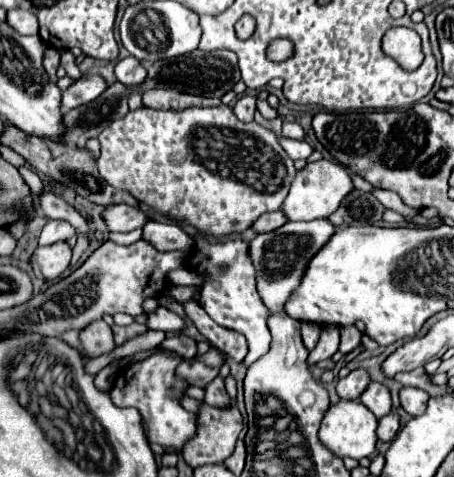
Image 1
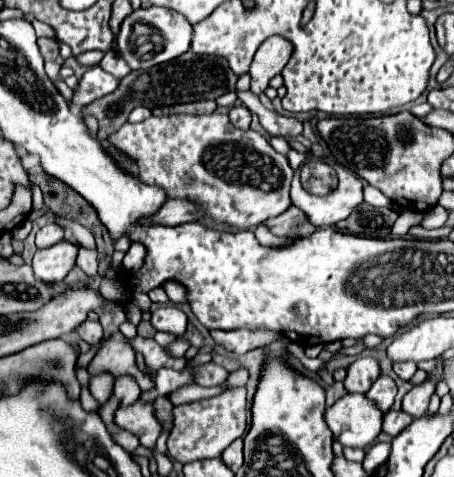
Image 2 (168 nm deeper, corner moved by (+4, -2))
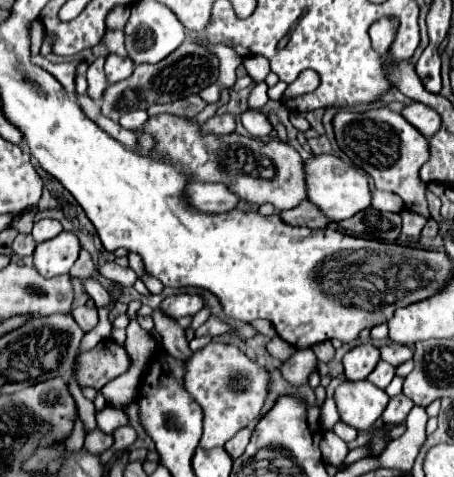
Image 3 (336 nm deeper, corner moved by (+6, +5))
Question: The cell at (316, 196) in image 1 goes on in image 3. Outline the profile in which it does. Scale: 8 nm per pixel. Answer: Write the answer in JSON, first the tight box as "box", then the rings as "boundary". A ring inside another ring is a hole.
{"box":[304,155,370,221],"boundary":[[[312,155],[308,161],[304,161],[304,173],[308,201],[312,201],[330,221],[342,221],[370,205],[370,187],[366,173],[336,155]]]}

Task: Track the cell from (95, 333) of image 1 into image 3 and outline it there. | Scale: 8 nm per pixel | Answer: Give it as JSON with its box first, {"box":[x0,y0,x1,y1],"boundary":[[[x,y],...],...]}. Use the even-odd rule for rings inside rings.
{"box":[72,307,98,331],"boundary":[[[76,307],[72,309],[74,321],[80,325],[82,331],[90,331],[98,325],[98,311],[96,307]]]}

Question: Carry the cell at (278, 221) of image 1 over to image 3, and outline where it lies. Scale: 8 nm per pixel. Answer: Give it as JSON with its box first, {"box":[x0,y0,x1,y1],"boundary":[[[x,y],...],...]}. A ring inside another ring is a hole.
{"box":[280,201,330,229],"boundary":[[[302,201],[298,207],[282,211],[280,213],[282,221],[288,225],[298,225],[298,227],[310,227],[310,229],[318,229],[318,227],[326,227],[330,223],[330,219],[322,217],[322,213],[318,213],[318,209],[314,205],[310,205],[310,201]]]}

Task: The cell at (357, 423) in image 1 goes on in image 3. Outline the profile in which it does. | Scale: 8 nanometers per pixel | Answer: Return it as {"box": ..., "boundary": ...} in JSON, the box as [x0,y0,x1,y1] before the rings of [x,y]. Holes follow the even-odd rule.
{"box":[334,379,390,431],"boundary":[[[366,379],[358,383],[344,381],[334,391],[334,401],[340,413],[340,421],[358,431],[368,431],[376,423],[376,419],[386,409],[388,399],[390,397],[386,395],[386,391],[378,389]]]}

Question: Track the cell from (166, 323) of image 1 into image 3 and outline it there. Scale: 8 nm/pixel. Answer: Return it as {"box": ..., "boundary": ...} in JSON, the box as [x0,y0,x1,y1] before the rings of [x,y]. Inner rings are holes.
{"box":[160,293,204,319],"boundary":[[[188,293],[166,297],[160,303],[160,311],[166,313],[168,317],[172,317],[172,319],[180,319],[180,317],[186,317],[186,315],[196,315],[202,307],[204,307],[202,297],[188,295]]]}

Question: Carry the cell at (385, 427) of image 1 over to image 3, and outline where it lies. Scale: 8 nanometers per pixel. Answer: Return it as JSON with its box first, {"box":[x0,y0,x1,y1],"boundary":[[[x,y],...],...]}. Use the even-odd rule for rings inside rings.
{"box":[382,393,414,425],"boundary":[[[400,393],[400,395],[396,395],[396,397],[390,399],[388,407],[382,413],[382,421],[386,425],[400,425],[400,423],[406,421],[406,417],[408,417],[408,413],[410,413],[412,407],[414,407],[414,403],[406,395]]]}

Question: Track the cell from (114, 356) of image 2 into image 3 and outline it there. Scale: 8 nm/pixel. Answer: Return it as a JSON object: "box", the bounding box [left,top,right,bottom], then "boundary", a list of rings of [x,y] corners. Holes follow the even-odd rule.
{"box":[76,339,130,389],"boundary":[[[112,339],[100,341],[94,349],[80,355],[80,365],[76,371],[78,383],[82,387],[102,389],[108,381],[124,375],[130,369],[130,355],[124,347],[116,345]]]}

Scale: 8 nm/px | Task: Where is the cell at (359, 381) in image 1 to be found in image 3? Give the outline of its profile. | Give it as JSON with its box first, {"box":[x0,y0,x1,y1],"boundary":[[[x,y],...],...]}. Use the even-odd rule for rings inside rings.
{"box":[344,345,380,381],"boundary":[[[358,345],[344,355],[344,375],[348,381],[362,381],[368,377],[370,371],[374,371],[378,361],[380,351],[374,345]]]}

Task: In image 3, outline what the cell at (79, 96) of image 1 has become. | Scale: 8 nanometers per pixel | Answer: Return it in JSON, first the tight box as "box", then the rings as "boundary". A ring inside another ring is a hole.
{"box":[104,55,134,83],"boundary":[[[108,55],[106,57],[104,71],[106,71],[108,83],[118,83],[122,79],[128,79],[132,75],[132,69],[134,69],[134,63],[130,59],[122,59],[118,55]]]}

